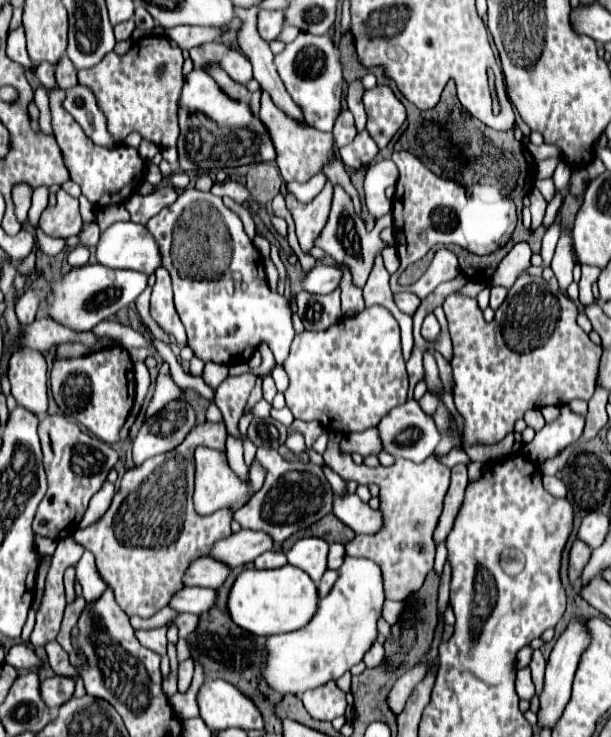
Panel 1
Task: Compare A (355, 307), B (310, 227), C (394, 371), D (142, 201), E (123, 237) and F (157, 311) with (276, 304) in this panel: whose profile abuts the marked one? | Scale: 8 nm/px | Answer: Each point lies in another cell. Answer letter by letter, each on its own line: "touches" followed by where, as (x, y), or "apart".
A: apart
B: apart
C: touches (289, 349)
D: touches (162, 208)
E: touches (155, 242)
F: touches (173, 303)

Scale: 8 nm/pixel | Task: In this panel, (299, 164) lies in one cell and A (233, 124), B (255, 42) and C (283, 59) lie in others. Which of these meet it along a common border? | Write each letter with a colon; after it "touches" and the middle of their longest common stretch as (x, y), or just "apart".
A: touches (269, 136)
B: touches (282, 110)
C: touches (318, 129)

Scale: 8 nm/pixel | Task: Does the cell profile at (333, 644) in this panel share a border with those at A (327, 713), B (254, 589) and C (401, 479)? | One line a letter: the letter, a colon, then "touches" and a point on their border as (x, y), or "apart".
A: touches (319, 686)
B: touches (298, 628)
C: touches (375, 564)

